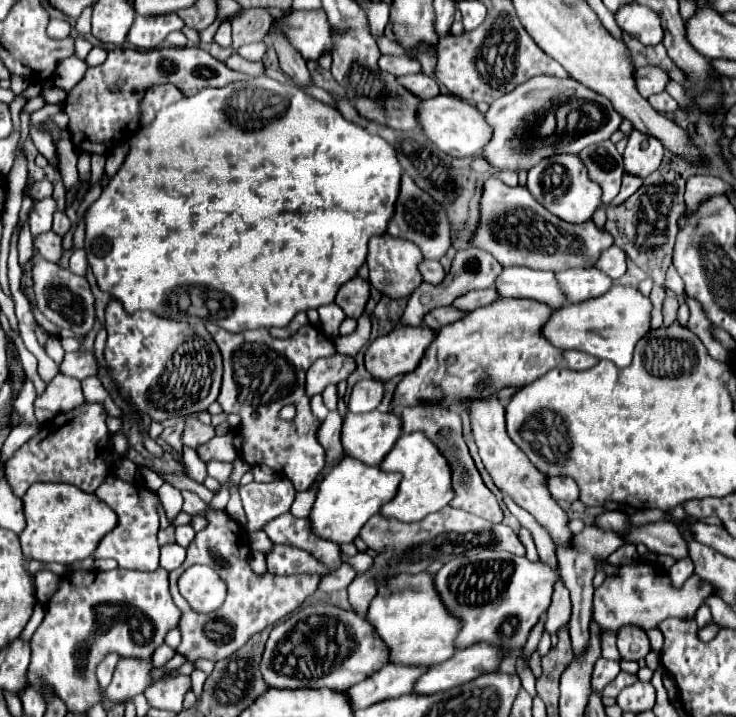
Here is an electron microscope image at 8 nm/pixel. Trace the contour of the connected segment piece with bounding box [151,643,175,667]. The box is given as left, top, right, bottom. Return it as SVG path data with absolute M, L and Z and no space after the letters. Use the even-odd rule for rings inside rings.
M163 643L161 647L157 647L157 649L155 649L155 653L153 653L153 657L151 657L151 659L153 659L155 667L157 667L157 665L159 665L159 667L163 667L163 665L173 657L173 655L175 655L175 649L171 649L169 645L165 645L165 643Z

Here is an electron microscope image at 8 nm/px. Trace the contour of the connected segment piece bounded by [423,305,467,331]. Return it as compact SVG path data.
M449 305L449 307L437 307L437 309L433 309L433 311L429 311L429 313L425 315L423 323L425 323L429 329L439 331L443 325L455 323L455 321L459 321L459 319L465 317L465 315L467 315L465 311L461 311L461 309L453 307L453 305Z

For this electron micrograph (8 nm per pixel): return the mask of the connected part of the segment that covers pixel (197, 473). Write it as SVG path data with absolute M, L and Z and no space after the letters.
M183 447L183 463L185 463L187 477L191 477L191 479L197 481L197 483L203 483L203 481L205 481L205 477L207 477L207 469L205 469L205 463L199 461L195 449L191 449L191 447Z

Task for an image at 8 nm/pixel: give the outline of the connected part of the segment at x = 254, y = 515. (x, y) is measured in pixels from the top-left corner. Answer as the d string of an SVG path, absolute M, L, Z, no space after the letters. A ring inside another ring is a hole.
M285 477L271 483L249 483L239 487L241 501L247 513L247 531L261 531L265 523L287 513L295 499L295 489Z

